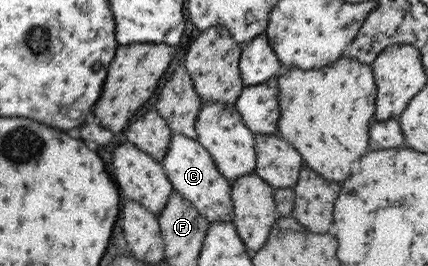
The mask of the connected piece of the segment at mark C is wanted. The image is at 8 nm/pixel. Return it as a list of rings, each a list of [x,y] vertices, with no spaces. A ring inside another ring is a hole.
[[[172,133],[160,163],[173,190],[186,199],[208,224],[231,220],[233,208],[229,195],[230,182],[218,174],[208,151],[196,139]]]

